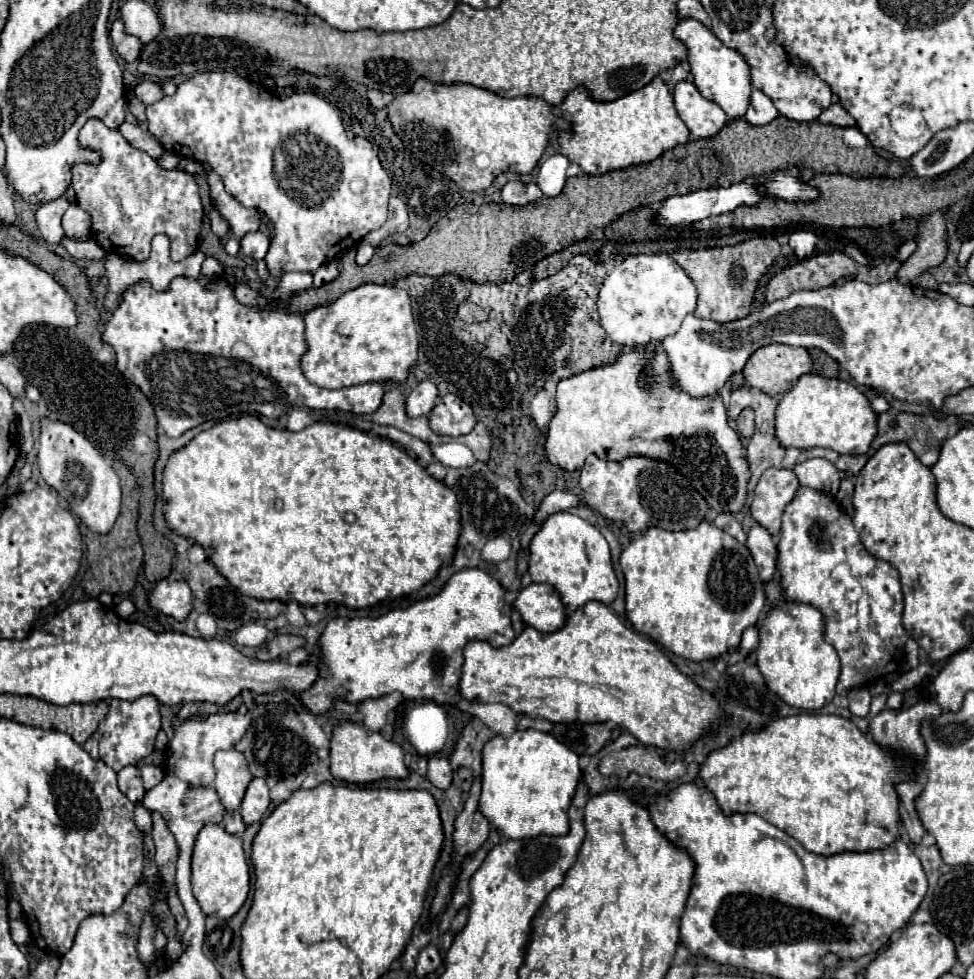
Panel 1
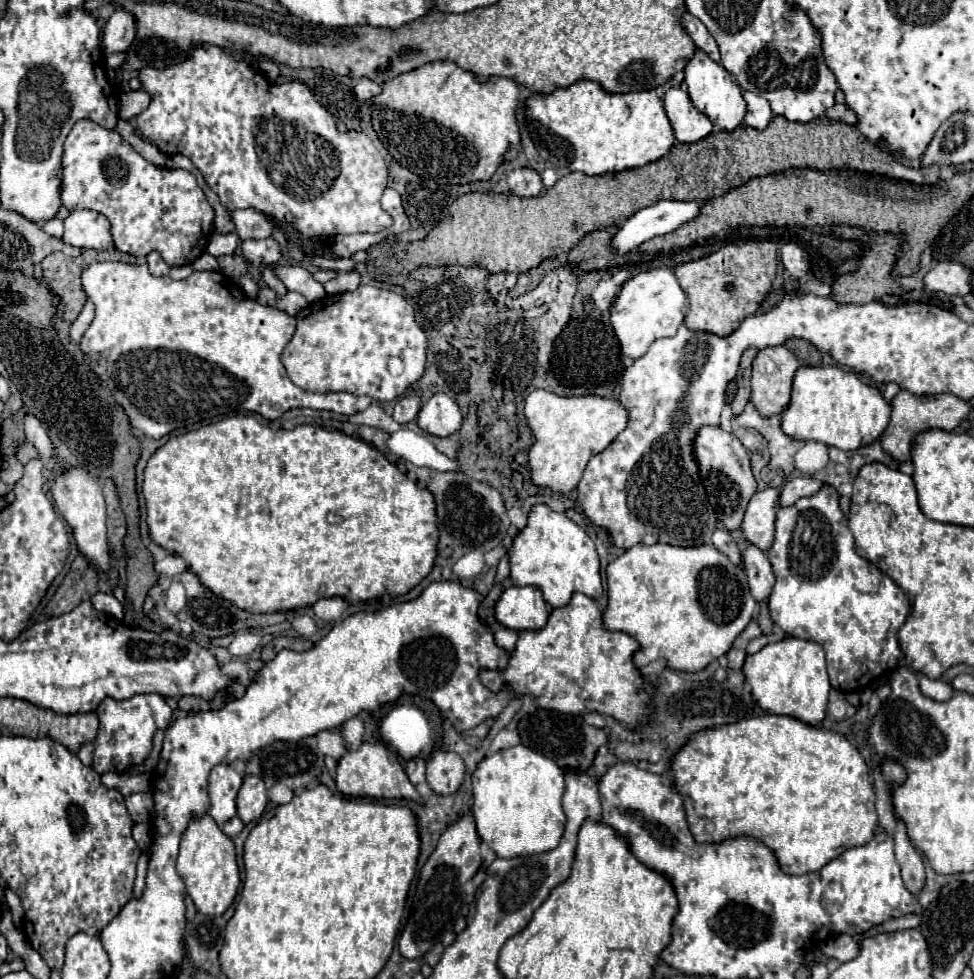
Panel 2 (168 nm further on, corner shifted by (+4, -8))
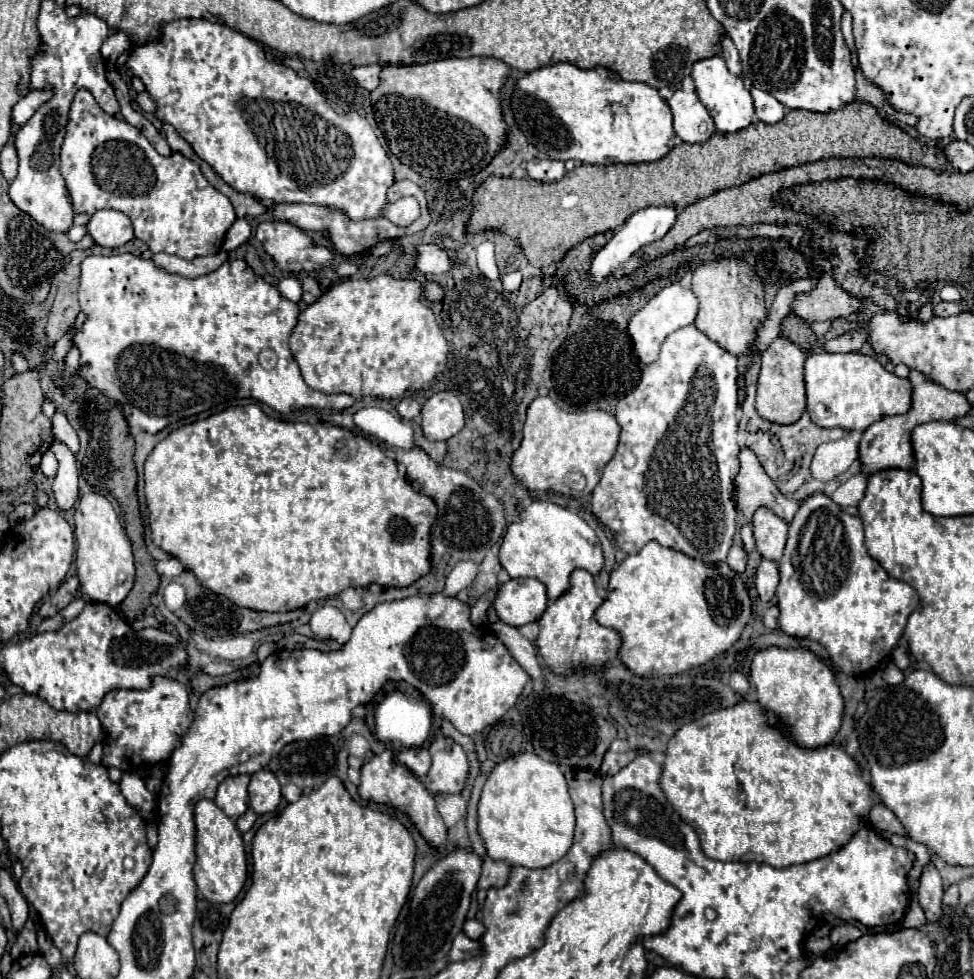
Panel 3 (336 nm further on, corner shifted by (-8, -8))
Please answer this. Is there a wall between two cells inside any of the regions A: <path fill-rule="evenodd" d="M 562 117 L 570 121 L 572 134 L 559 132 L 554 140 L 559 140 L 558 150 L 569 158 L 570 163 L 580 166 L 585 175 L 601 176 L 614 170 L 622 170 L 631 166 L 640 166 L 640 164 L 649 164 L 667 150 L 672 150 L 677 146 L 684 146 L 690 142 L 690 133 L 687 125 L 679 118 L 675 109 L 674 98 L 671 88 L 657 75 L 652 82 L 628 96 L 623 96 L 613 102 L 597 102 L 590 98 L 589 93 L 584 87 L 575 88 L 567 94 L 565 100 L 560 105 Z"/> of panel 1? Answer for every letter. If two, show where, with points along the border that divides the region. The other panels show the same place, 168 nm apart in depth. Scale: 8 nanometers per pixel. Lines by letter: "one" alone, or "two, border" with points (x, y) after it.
A: one

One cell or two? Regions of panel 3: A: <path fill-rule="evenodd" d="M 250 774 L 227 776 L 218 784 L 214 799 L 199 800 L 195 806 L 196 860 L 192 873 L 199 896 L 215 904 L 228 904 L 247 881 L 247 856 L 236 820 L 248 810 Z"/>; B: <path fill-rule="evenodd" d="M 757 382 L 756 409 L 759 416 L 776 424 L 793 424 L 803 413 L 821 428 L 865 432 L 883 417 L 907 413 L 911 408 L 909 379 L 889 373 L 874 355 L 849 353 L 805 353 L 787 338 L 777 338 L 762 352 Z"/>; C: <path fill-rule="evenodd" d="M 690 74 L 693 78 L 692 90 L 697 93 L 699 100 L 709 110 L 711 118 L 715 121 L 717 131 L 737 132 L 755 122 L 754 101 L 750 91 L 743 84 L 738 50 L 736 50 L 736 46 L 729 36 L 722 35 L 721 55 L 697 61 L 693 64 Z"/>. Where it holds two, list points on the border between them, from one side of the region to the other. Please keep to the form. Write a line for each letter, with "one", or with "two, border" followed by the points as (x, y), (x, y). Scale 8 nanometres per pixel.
A: two, border (214, 799), (213, 801), (235, 821)
B: two, border (808, 353), (803, 362), (806, 412)
C: two, border (721, 55), (726, 67), (733, 74), (741, 76)

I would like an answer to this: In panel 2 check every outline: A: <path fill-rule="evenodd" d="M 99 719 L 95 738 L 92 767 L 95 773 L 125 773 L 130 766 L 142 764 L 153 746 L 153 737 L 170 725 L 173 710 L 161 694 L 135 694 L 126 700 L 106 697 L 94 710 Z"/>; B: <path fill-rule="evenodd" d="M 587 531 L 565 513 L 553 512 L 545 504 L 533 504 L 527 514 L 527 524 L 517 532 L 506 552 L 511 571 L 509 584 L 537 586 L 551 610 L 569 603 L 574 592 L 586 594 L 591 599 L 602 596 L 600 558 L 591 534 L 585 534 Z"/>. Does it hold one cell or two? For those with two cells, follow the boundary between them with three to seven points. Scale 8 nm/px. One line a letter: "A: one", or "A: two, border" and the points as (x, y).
A: one
B: one

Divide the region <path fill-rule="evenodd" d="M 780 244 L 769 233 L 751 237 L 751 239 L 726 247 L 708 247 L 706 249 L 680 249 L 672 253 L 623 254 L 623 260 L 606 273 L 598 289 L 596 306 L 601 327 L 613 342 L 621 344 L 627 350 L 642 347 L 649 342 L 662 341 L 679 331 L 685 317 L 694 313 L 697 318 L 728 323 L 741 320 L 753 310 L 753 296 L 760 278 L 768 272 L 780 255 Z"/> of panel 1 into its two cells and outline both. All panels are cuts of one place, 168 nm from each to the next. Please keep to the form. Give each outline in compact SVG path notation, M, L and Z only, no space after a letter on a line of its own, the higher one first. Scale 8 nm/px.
M769 233L726 247L706 249L680 249L671 253L673 260L693 280L697 292L694 316L728 323L741 320L753 310L753 296L760 278L768 272L780 255L780 244Z
M671 253L623 254L622 257L606 273L598 289L596 306L606 336L630 350L675 334L685 317L694 313L697 292L693 280Z

